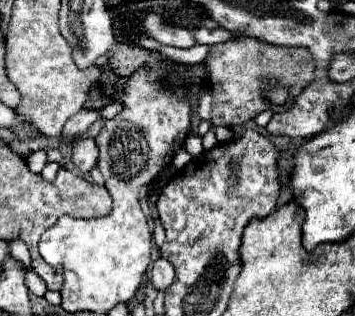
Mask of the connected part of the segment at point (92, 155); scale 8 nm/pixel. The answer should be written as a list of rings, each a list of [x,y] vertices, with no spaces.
[[[85,138],[85,140],[79,140],[75,146],[73,146],[73,164],[81,170],[81,172],[91,172],[91,168],[95,166],[97,162],[97,156],[99,156],[99,150],[97,150],[97,144],[93,138]]]

